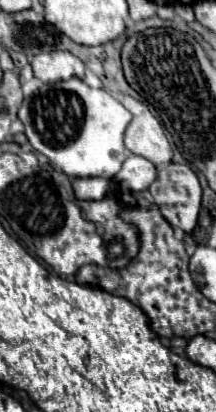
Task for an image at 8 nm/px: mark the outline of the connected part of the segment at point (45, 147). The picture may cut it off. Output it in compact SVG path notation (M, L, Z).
M77 76L65 82L43 84L37 94L23 100L19 120L25 124L25 136L33 150L47 156L51 164L71 178L99 176L111 180L133 154L125 146L125 128L131 122L131 112L107 90L89 88Z

